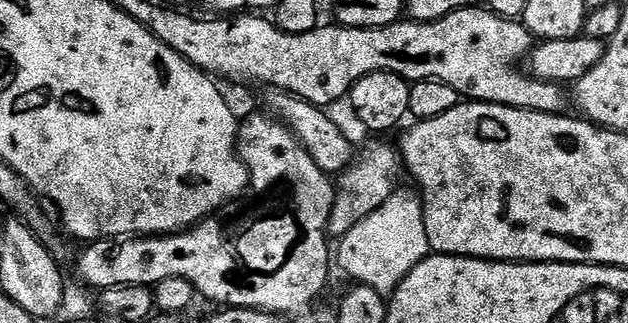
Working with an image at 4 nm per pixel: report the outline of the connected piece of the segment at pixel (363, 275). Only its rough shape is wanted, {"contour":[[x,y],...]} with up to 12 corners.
{"contour":[[402,191],[338,240],[351,281],[384,297],[432,254]]}

